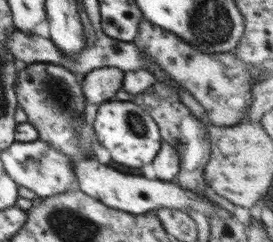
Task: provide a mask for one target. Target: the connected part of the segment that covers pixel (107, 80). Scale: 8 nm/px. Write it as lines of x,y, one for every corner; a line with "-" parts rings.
103,67
85,74
81,81
88,102
100,105
121,97
124,73
115,67

